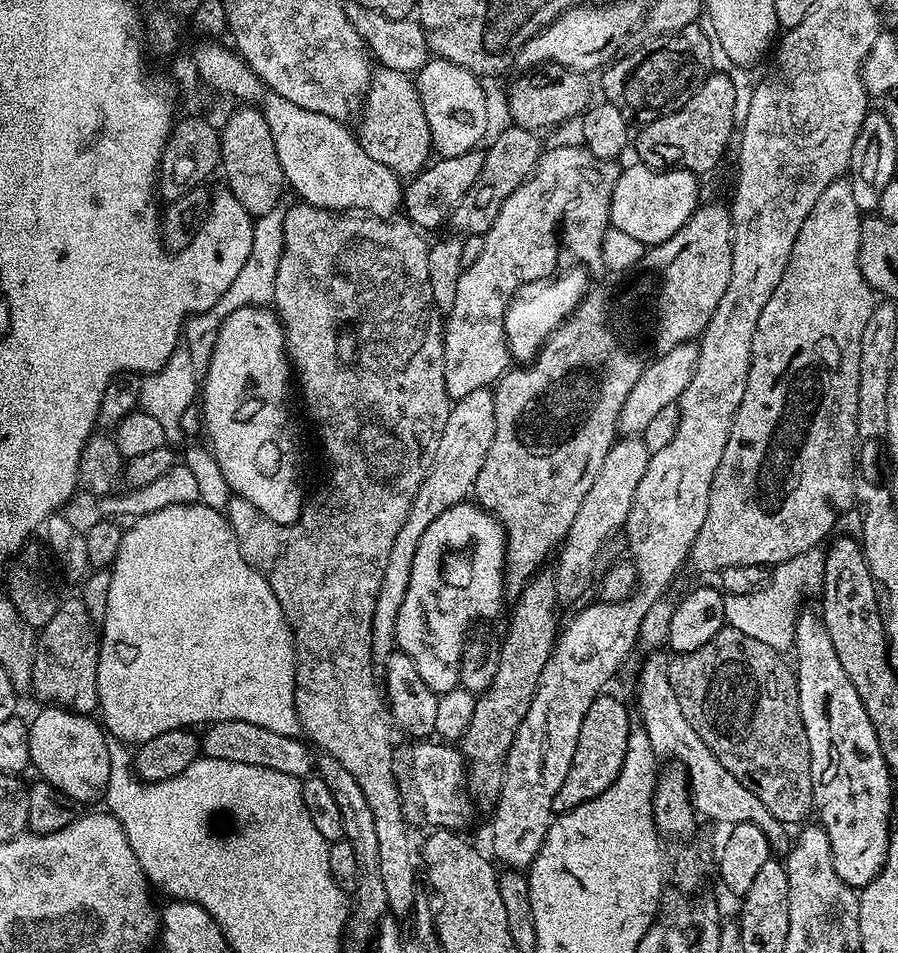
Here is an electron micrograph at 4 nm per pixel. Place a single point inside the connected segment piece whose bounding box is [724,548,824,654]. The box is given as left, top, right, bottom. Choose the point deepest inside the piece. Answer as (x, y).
(769, 613)

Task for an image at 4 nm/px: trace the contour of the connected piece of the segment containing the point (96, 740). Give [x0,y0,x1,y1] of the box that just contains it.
[28,706,110,805]

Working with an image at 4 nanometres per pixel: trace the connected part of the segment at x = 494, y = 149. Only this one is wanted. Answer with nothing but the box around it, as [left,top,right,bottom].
[450,126,542,236]

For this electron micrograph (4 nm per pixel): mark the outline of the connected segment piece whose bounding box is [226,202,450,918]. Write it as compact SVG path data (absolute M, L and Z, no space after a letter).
M296 202L292 209L284 212L284 255L280 257L280 265L272 285L271 303L274 311L284 325L284 347L289 361L294 365L294 372L300 375L300 396L304 399L304 408L308 416L320 427L320 444L324 447L324 456L328 459L328 485L309 499L303 507L300 517L292 524L275 524L270 518L263 516L246 498L238 495L231 497L226 515L228 525L248 565L261 572L284 611L288 625L292 628L294 645L294 715L300 720L303 735L321 753L328 753L341 762L354 776L361 787L366 801L374 814L375 833L378 834L378 870L381 872L382 883L388 899L387 907L397 917L413 911L418 895L416 889L416 872L418 876L418 860L412 857L412 836L408 833L409 821L406 819L404 804L400 794L400 784L396 780L396 764L392 761L392 730L394 721L386 703L385 693L378 683L378 668L372 658L372 623L374 622L374 602L378 598L378 590L382 586L382 574L386 574L386 562L390 558L390 549L394 547L394 538L398 538L398 530L402 530L402 522L406 522L406 514L410 514L410 506L414 502L414 494L418 494L418 486L426 478L432 459L438 450L438 442L442 438L442 430L446 430L446 418L450 407L450 397L446 390L444 377L444 326L442 313L432 300L430 290L430 270L428 269L429 241L424 241L415 224L404 218L385 218L369 216L355 210L329 210L316 208L312 204Z

